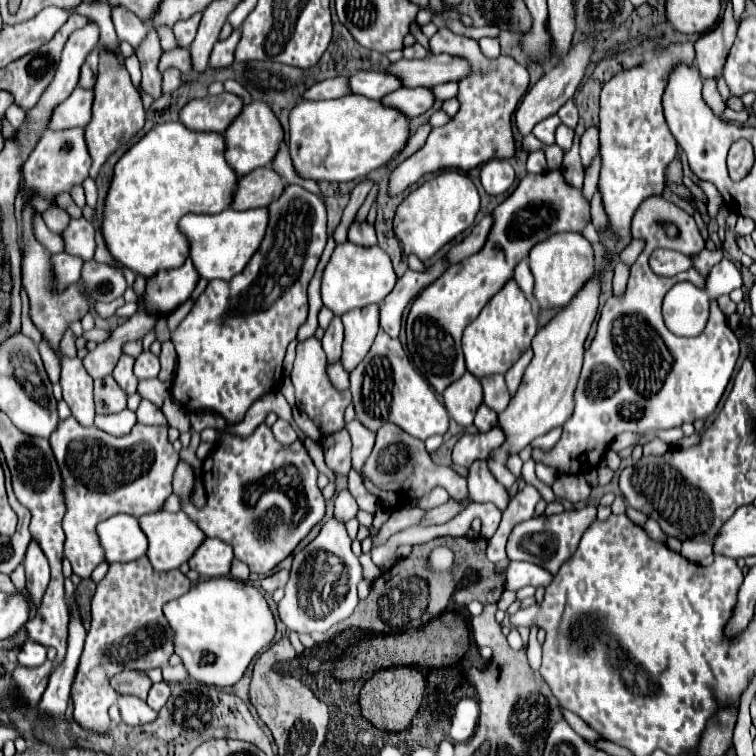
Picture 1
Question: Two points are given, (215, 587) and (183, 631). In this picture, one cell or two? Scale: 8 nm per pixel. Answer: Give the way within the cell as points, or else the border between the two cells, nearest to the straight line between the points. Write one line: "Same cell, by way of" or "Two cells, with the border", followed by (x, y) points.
Same cell, by way of (183, 628)

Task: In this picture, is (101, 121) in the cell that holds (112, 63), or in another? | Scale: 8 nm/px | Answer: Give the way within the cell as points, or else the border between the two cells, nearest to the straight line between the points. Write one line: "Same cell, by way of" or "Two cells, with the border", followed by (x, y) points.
Same cell, by way of (105, 92)

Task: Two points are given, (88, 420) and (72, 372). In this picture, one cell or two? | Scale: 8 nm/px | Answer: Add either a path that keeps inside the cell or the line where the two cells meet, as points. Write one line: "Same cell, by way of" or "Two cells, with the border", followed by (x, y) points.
Same cell, by way of (80, 403)

